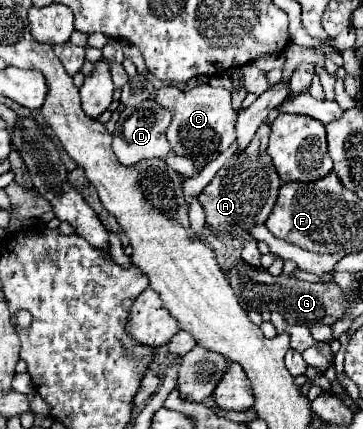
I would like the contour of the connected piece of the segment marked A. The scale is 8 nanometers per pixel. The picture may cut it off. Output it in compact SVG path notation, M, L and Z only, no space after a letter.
M263 121L247 145L245 151L237 153L233 159L227 161L219 175L205 187L201 193L201 205L205 209L205 221L217 231L227 231L237 225L251 225L251 223L265 223L273 203L277 199L277 187L281 187L281 179L267 155L267 139L269 139L269 123Z

